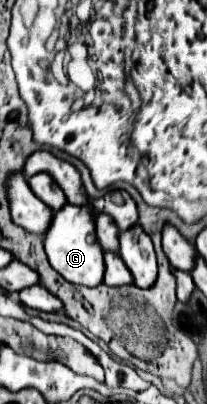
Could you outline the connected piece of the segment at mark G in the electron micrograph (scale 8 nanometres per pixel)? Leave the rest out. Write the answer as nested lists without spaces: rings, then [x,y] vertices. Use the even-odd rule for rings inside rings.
[[[63,206],[63,210],[53,214],[51,230],[45,234],[45,252],[51,266],[71,284],[81,286],[99,286],[105,276],[103,248],[99,246],[95,232],[95,212],[91,206]]]

